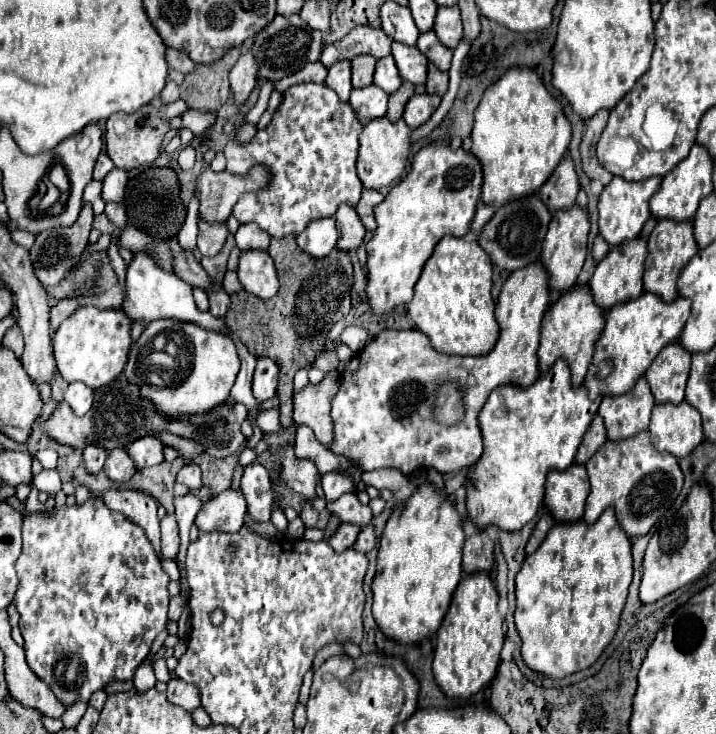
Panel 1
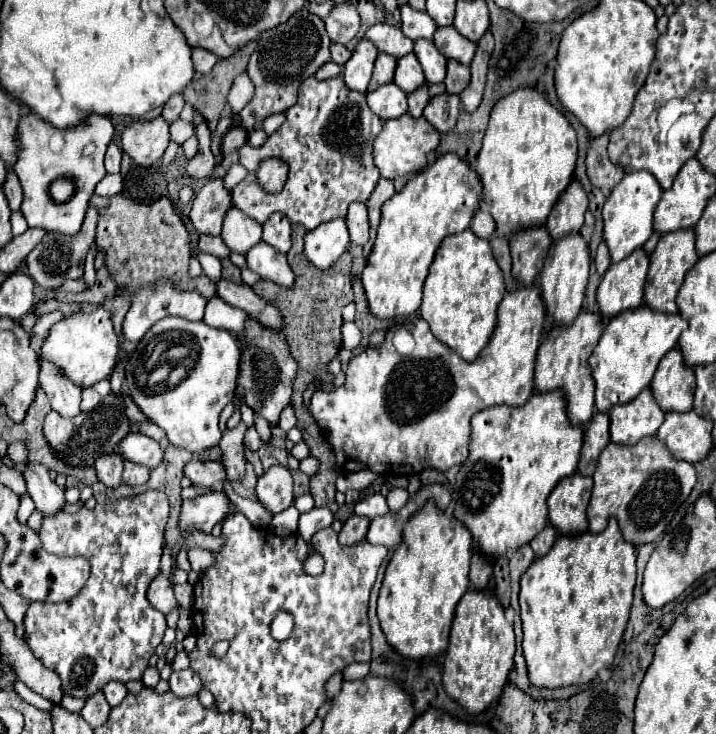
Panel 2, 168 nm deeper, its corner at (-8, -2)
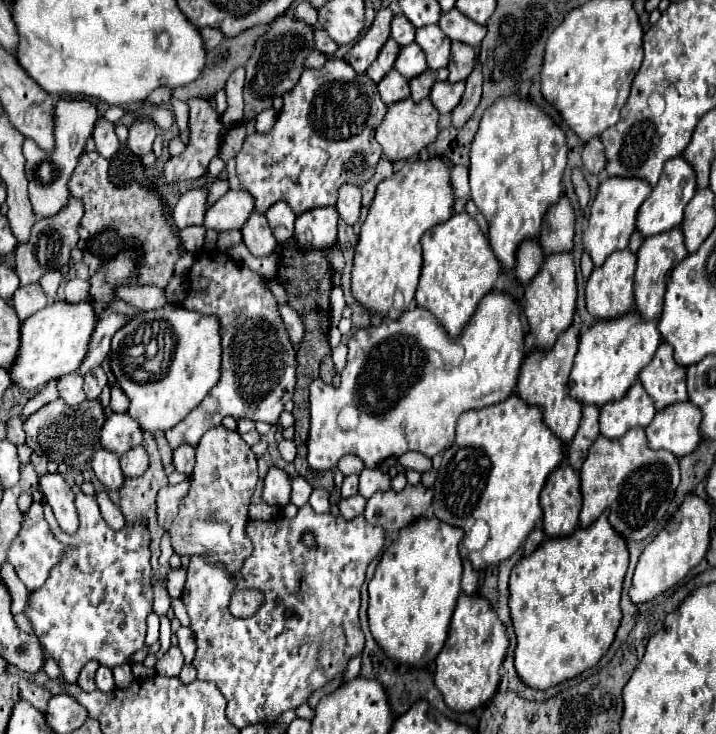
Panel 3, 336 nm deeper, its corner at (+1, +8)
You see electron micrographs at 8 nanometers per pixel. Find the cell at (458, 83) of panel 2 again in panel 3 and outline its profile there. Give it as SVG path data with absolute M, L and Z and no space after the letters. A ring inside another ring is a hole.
M454 42L454 44L452 44L452 60L450 60L450 64L448 64L448 70L450 70L448 80L450 80L450 82L466 80L466 78L470 76L470 72L474 70L476 56L478 56L478 48L468 46L468 44Z

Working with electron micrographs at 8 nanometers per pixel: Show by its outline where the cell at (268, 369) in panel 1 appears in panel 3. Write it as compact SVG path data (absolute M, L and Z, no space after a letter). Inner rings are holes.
M206 250L196 252L194 264L184 278L188 294L182 300L182 306L200 314L212 314L220 320L222 374L198 408L166 432L170 448L178 448L182 444L198 446L204 432L220 426L226 416L276 424L284 404L294 394L296 352L290 344L278 312L278 302L270 292L266 278L238 264L226 252L220 254Z

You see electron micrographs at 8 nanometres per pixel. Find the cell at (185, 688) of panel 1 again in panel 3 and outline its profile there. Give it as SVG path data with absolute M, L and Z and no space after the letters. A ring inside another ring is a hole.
M170 646L170 650L158 660L156 672L162 676L178 676L184 666L184 656L178 646Z

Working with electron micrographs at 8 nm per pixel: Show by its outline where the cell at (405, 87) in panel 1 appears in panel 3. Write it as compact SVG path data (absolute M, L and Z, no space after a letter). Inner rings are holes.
M426 70L424 74L412 78L412 80L410 80L410 90L412 90L410 98L412 98L414 102L424 100L424 98L430 94L434 82L436 82L436 72L434 72L434 70Z

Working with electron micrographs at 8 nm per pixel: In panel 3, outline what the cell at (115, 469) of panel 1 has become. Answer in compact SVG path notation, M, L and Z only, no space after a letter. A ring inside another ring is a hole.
M136 446L136 448L128 450L124 456L120 456L120 464L122 464L126 478L142 476L148 468L148 454L146 454L144 446Z

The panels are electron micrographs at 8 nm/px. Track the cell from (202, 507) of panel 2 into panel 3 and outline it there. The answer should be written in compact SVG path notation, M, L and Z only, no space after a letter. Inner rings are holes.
M184 480L184 482L176 484L176 486L168 484L158 492L158 496L156 496L156 514L158 514L158 524L164 530L168 530L172 520L176 518L176 508L180 504L180 498L186 496L188 488L190 488L190 482Z

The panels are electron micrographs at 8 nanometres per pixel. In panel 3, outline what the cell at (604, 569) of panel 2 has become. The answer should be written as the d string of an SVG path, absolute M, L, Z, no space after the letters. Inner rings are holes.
M608 514L600 516L592 526L578 528L572 536L560 540L544 540L534 554L524 556L510 574L510 618L516 632L514 668L522 682L530 688L546 690L564 680L576 678L584 670L598 664L610 648L620 624L620 592L628 570L628 548L608 524Z

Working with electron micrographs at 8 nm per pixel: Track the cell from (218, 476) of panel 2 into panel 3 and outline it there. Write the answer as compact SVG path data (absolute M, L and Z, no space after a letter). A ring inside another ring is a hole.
M180 446L174 450L174 466L178 472L190 476L192 470L194 470L194 454L196 454L196 448L194 446Z

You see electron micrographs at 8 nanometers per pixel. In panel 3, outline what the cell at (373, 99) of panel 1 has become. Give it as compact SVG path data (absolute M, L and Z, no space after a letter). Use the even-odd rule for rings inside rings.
M390 70L380 82L378 82L378 90L380 90L380 96L382 100L390 106L398 100L404 100L410 96L410 80L404 78L400 72L396 70Z

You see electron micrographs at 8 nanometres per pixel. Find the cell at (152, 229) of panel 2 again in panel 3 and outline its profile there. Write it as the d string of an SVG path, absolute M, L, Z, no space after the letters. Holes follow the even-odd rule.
M82 152L78 166L68 182L70 196L82 200L84 216L78 224L80 238L88 240L96 232L114 230L124 242L138 242L142 248L142 266L138 270L138 284L154 284L158 288L166 288L172 274L174 264L180 258L180 242L176 240L176 232L172 230L162 198L158 198L152 190L144 186L136 188L116 188L108 178L108 160L98 152Z

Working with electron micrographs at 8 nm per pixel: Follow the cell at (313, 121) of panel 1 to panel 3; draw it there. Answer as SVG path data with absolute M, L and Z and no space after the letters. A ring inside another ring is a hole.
M328 58L320 70L306 68L292 92L284 94L284 106L270 130L270 138L250 134L244 150L236 156L238 178L254 196L256 210L264 214L272 204L284 200L292 206L294 214L302 214L318 206L334 206L336 192L344 182L358 186L366 184L374 176L376 164L382 156L382 148L374 140L374 134L382 124L386 110L388 106L382 102L376 82L372 82L366 74L358 74L346 60Z

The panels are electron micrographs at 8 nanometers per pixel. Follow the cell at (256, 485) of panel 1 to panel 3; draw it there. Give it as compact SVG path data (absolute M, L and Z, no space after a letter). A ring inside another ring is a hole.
M270 468L266 480L264 480L264 502L272 506L286 506L290 502L290 492L292 492L292 482L288 474L280 468Z

